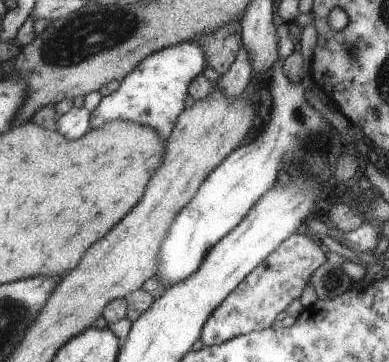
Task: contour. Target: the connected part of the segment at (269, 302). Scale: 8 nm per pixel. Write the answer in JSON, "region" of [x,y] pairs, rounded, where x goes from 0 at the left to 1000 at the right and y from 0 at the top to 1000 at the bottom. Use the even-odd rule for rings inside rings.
{"region":[[[746,649],[663,740],[653,743],[607,793],[604,804],[542,865],[540,881],[522,898],[519,931],[530,956],[573,950],[596,934],[694,906],[710,870],[720,870],[746,831],[766,826],[792,787],[797,760],[838,727],[833,693],[823,677],[779,649]]]}

